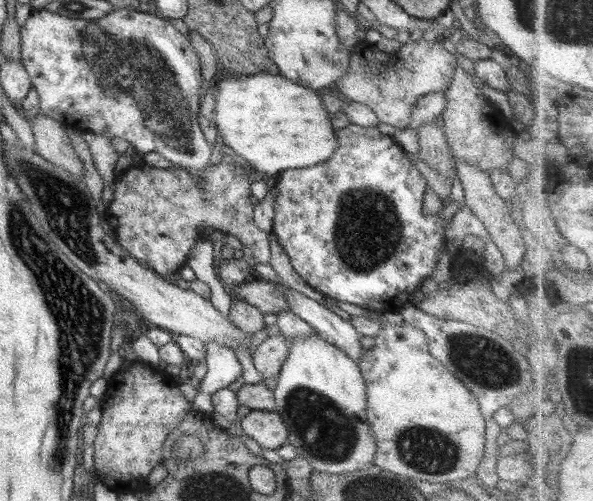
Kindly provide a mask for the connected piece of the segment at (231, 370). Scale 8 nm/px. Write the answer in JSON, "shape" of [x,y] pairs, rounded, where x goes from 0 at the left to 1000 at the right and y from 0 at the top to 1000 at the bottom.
{"shape":[[[364,683],[346,685],[349,711],[346,727],[351,745],[339,760],[339,774],[324,802],[324,816],[363,832],[358,810],[358,786],[374,774],[386,774],[408,750],[408,731],[396,703],[386,693],[378,693]]]}

